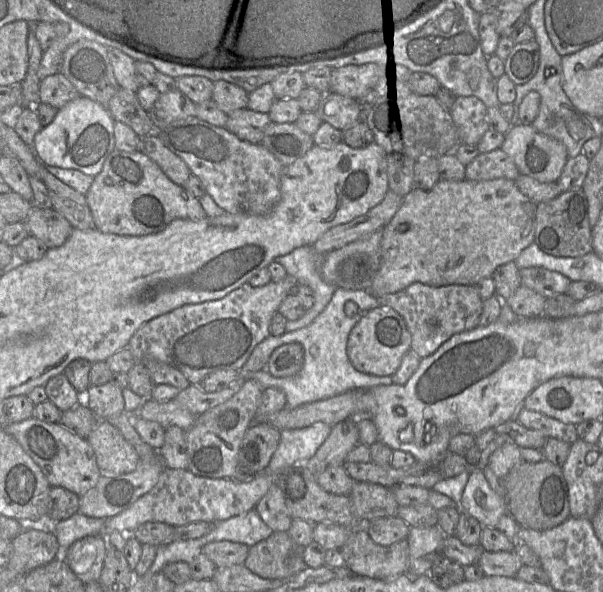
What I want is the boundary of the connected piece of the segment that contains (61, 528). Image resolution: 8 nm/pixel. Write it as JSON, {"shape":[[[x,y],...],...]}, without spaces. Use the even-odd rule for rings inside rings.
{"shape":[[[78,511],[70,518],[51,523],[47,527],[57,538],[62,554],[82,538],[103,535],[104,525],[104,518],[92,518]]]}

